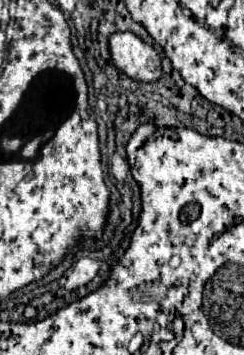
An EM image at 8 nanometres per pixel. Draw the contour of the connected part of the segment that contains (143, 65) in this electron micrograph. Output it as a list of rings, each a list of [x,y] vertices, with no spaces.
[[[120,31],[110,37],[110,55],[114,65],[136,81],[158,81],[162,67],[160,55],[132,31]]]

